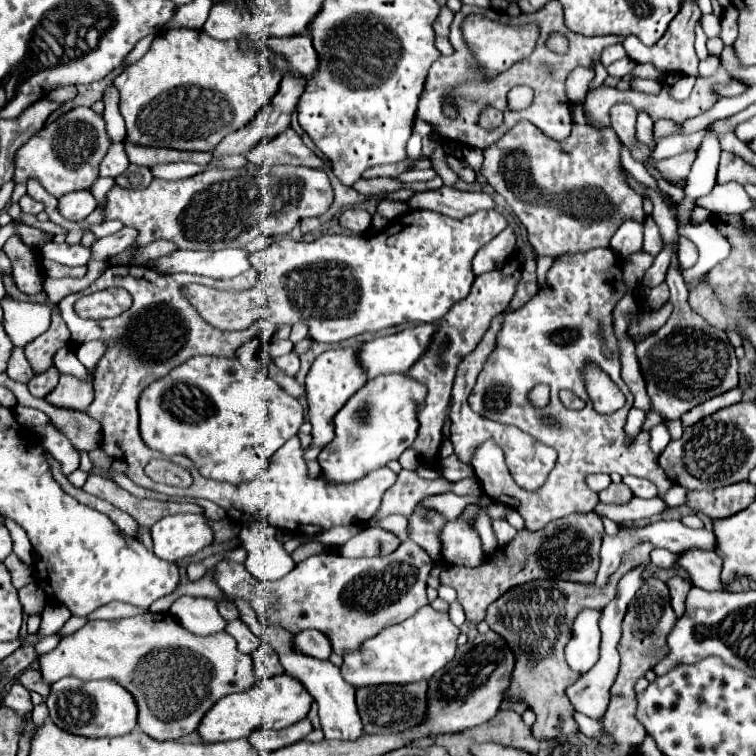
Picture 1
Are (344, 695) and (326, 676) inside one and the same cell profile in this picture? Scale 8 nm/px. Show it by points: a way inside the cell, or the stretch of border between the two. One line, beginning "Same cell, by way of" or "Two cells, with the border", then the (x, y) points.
Same cell, by way of (336, 685)

